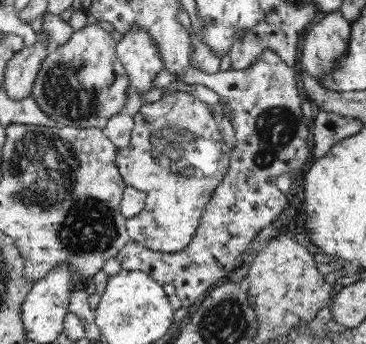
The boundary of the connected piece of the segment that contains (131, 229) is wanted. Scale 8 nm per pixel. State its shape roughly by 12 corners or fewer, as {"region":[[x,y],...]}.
{"region":[[143,102],[116,163],[147,196],[126,219],[183,251],[229,168],[211,107]]}

